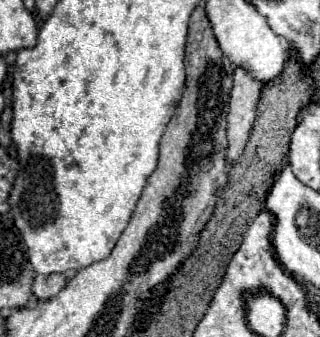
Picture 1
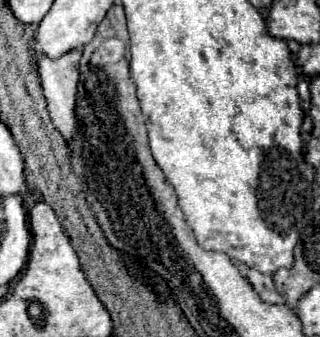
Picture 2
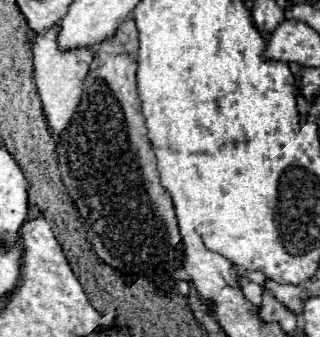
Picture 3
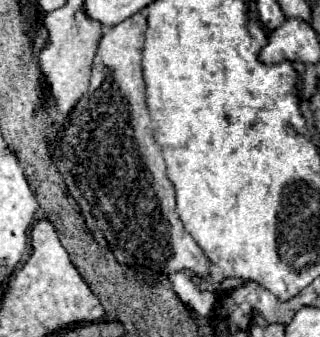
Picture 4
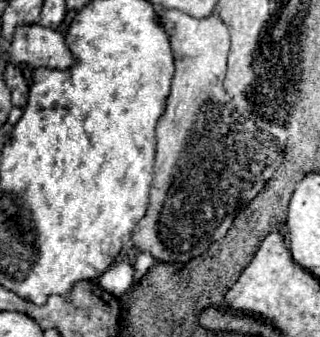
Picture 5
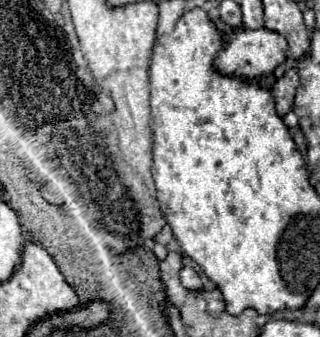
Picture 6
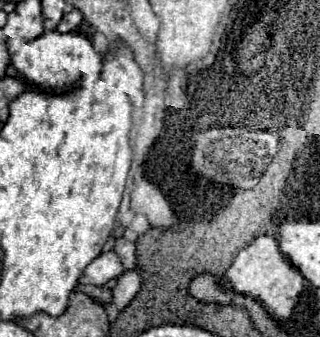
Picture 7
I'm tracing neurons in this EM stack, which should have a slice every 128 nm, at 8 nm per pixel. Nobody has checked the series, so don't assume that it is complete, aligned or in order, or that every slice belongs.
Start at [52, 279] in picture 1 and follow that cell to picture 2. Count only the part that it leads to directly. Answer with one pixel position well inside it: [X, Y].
[262, 282]

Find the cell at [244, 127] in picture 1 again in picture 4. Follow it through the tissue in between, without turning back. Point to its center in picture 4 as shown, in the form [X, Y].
[73, 38]

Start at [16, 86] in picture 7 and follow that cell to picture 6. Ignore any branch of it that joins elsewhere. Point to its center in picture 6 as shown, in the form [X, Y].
[284, 93]

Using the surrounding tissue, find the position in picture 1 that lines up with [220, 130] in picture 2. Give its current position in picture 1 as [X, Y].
[90, 141]

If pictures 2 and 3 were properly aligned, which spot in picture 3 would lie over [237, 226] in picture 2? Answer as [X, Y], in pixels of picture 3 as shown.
[249, 232]

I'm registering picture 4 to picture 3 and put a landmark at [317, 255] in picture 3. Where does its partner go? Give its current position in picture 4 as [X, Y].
[311, 261]

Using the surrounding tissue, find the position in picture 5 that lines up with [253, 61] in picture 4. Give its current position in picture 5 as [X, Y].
[68, 59]

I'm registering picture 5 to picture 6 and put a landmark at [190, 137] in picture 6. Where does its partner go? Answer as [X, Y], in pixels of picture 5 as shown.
[116, 136]

